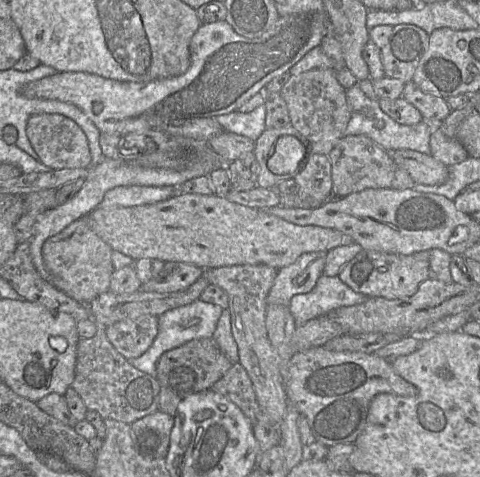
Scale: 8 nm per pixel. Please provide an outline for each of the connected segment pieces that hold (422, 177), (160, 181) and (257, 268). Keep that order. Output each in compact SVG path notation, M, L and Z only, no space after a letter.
M409 149L387 152L395 164L407 171L417 184L438 185L448 177L448 167L430 154Z
M106 158L95 166L89 167L89 173L79 191L62 205L58 205L49 211L45 211L36 217L33 226L33 234L30 238L30 255L32 262L40 275L49 281L54 281L55 276L48 271L42 257L42 245L51 236L56 235L73 221L89 214L97 208L104 198L105 193L117 186L181 186L185 181L204 175L203 171L195 169L174 170L169 168L145 168L130 164L124 160Z
M247 264L205 269L202 277L205 277L209 284L216 285L227 293L239 363L252 382L262 412L280 426L286 414L288 397L281 375L281 359L273 348L266 329L267 296L277 274L277 268L264 264Z

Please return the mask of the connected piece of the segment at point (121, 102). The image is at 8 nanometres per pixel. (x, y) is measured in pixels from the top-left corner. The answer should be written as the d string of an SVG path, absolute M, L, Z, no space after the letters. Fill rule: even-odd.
M325 11L280 16L275 24L258 38L241 36L226 20L221 20L202 24L193 35L189 46L191 63L187 71L181 75L148 82L128 82L86 72L57 72L28 83L22 93L28 98L72 103L90 118L100 132L124 135L146 130L161 130L171 121L214 117L238 110L252 96L263 91L273 78L287 72L308 51L319 46L329 31L330 20ZM96 102L103 104L103 109L99 113L93 110Z

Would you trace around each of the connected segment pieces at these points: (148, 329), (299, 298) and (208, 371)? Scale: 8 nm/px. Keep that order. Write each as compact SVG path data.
M144 314L118 321L105 329L107 338L126 359L141 356L158 333L158 316Z
M322 275L312 291L294 295L289 309L296 327L308 321L325 316L341 307L354 306L367 300L367 296L353 291L338 276Z
M213 338L195 339L164 352L157 361L156 379L161 386L172 389L181 398L208 390L232 367L232 362L222 353Z

